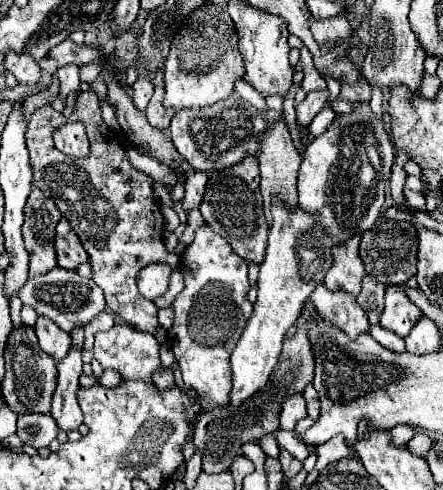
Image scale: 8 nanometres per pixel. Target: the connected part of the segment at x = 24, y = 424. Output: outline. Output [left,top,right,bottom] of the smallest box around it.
[16,414,58,448]

